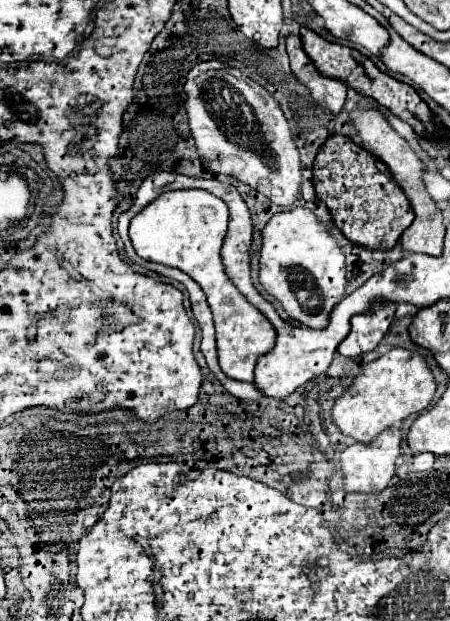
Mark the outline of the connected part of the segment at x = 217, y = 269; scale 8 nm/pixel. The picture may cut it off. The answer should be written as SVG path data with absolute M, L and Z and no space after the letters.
M174 190L174 192L164 192L158 200L150 202L138 216L132 218L130 222L130 238L134 244L134 250L140 258L158 262L164 266L180 268L186 272L190 278L194 278L200 288L204 290L208 298L208 306L214 314L214 324L216 324L216 342L218 342L218 358L220 358L220 368L228 378L242 380L242 382L254 382L254 366L258 356L270 352L276 342L276 330L274 326L266 320L266 316L252 306L240 292L238 288L230 282L230 278L224 272L220 248L224 244L224 236L228 230L228 206L224 200L218 196L206 192L206 190Z

